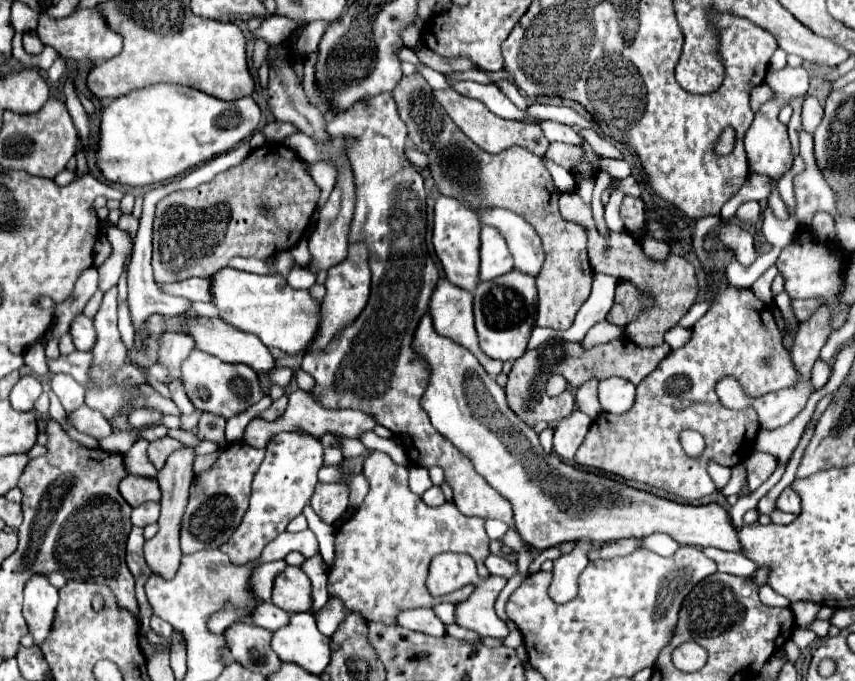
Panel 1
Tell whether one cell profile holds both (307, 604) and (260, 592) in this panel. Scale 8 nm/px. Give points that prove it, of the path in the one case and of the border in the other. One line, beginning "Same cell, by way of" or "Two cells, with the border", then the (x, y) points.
Two cells, with the border (270, 601), (276, 577), (279, 576), (281, 572), (284, 572), (285, 568), (287, 568), (288, 565)

